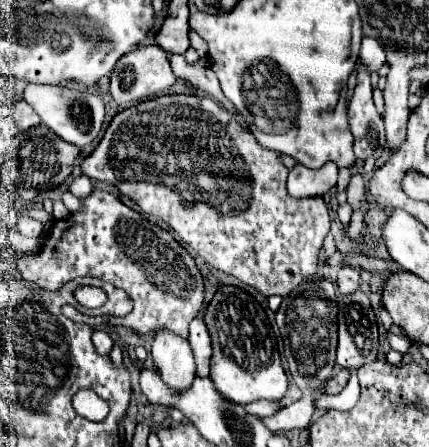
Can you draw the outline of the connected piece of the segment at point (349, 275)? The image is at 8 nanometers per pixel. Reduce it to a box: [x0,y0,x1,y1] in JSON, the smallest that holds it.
[337,266,360,294]

